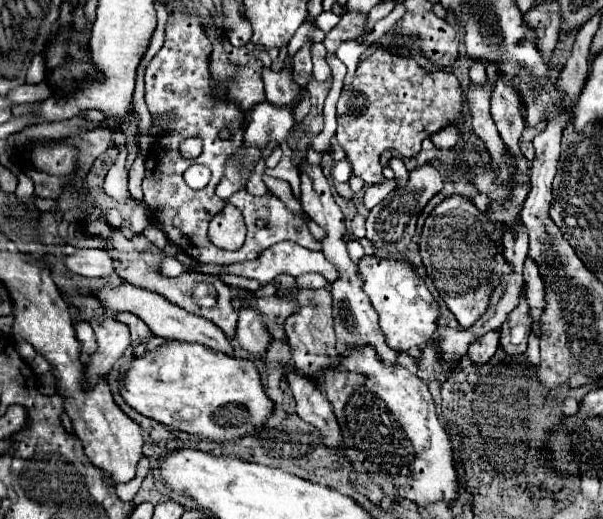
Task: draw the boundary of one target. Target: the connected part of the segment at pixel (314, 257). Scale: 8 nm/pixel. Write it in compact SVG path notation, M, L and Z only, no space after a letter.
M282 241L282 243L276 243L268 249L262 251L262 257L258 261L242 261L242 263L230 263L230 265L218 265L218 263L200 263L196 259L192 259L190 265L184 265L180 261L173 257L168 257L162 261L160 265L160 272L163 275L172 275L172 277L178 277L178 275L184 275L188 271L196 271L196 273L202 273L202 275L210 275L210 277L220 277L220 275L226 275L226 273L232 273L232 275L244 275L244 277L250 277L250 279L258 279L262 285L264 283L270 283L274 275L280 275L280 273L288 273L288 275L302 275L302 273L322 273L330 283L332 279L336 279L336 269L330 267L330 263L324 259L324 255L320 251L308 251L306 247L298 245L298 243L292 243L292 241Z

